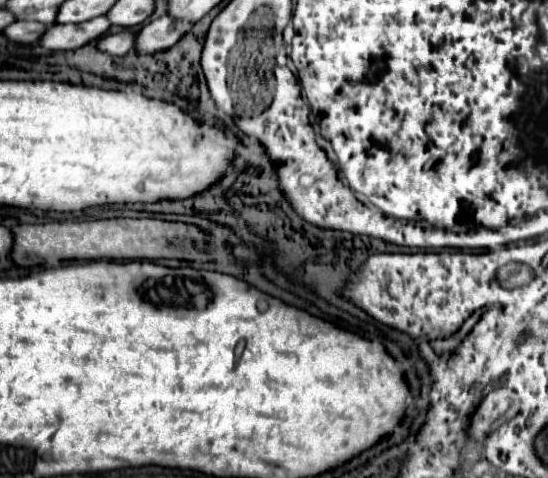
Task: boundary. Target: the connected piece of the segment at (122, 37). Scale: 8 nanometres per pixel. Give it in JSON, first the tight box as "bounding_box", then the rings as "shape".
{"bounding_box":[98,30,138,56],"shape":[[[122,30],[122,32],[108,34],[108,36],[100,38],[98,48],[100,48],[102,52],[114,54],[114,56],[124,56],[124,54],[128,54],[128,52],[134,50],[136,38],[138,38],[136,32],[132,32],[132,30]]]}

